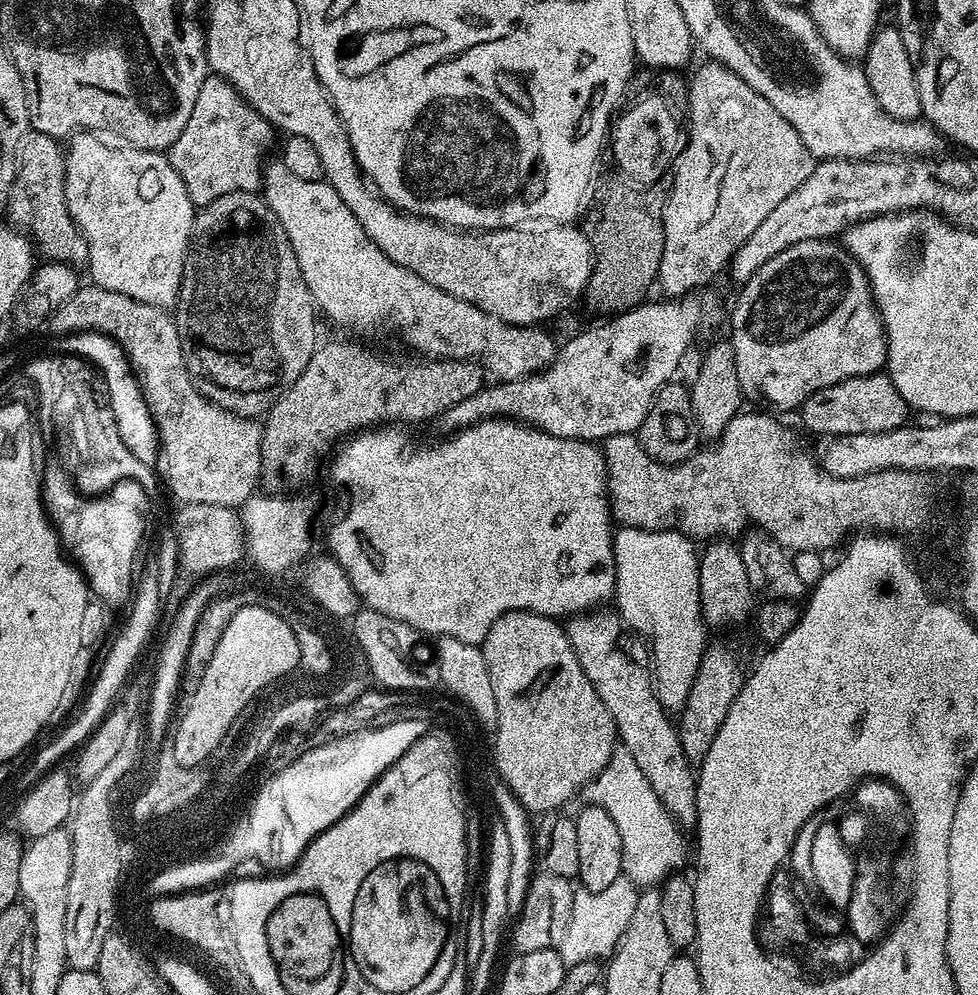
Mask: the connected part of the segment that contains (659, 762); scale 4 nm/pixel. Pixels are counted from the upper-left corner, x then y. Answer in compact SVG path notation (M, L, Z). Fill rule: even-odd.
M608 610L585 612L581 615L573 616L567 621L566 631L570 646L582 666L586 678L590 678L594 690L598 690L598 698L602 698L606 710L614 718L616 734L623 751L630 753L634 758L634 762L638 762L638 766L642 769L642 774L646 774L650 786L654 786L654 794L658 794L662 806L671 814L677 825L684 830L695 829L697 773L682 750L682 742L680 741L677 725L673 722L673 719L671 722L668 718L669 713L658 702L653 681L645 673L644 677L624 657L623 650L619 648L620 628L622 629L622 621L619 615L612 610L609 610L609 612L604 611Z

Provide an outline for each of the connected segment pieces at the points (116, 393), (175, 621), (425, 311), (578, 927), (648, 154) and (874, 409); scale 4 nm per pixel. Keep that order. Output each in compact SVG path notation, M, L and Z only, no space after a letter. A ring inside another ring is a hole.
M99 332L68 333L67 336L55 339L57 353L73 355L79 359L87 360L93 367L101 372L108 390L109 411L115 416L115 424L119 429L119 437L132 454L140 462L150 466L155 465L159 440L157 438L156 423L149 413L148 403L141 393L140 386L132 373L132 367L124 351L108 336Z
M209 575L207 578L201 579L200 584L189 591L188 597L181 602L179 610L176 612L176 615L171 617L170 625L168 628L168 637L164 640L164 645L160 648L160 661L156 664L156 681L152 684L152 701L149 704L146 704L146 712L148 708L148 718L146 717L146 732L149 737L153 736L154 741L160 742L165 737L165 732L168 731L169 723L173 718L173 711L176 706L177 693L180 691L180 678L181 672L184 668L184 660L187 657L188 647L191 644L191 638L194 634L195 624L198 622L200 615L203 614L204 608L207 607L216 597L221 597L227 593L233 591L234 585L232 585L231 575Z
M282 162L271 164L269 163L262 172L262 195L264 201L268 203L270 210L274 210L278 222L282 222L282 230L286 230L286 238L290 238L290 246L294 250L294 254L298 258L298 266L302 270L302 278L310 290L317 309L323 315L325 312L334 323L345 324L346 327L354 328L358 332L397 332L410 347L417 348L420 351L417 353L423 354L428 358L462 360L465 362L476 362L472 360L480 359L496 375L493 377L500 382L505 380L525 380L526 377L534 376L537 372L543 372L545 368L549 368L552 365L552 360L555 359L558 351L558 344L557 341L552 341L543 332L545 330L543 327L507 324L490 314L486 314L482 310L478 310L478 306L470 306L470 302L462 302L462 298L454 298L454 294L446 294L442 290L438 290L438 286L434 286L430 282L418 278L418 274L414 274L410 270L398 266L398 262L386 258L386 254L382 254L382 250L378 250L378 246L374 246L374 242L368 237L366 230L362 230L358 218L354 218L354 214L350 214L350 206L346 206L346 202L342 202L342 198L338 198L336 191L327 182L324 180L305 182L303 178L294 178L294 174L290 174Z
M625 876L616 879L606 890L592 892L577 889L572 898L570 926L567 928L566 938L558 946L565 967L588 960L607 959L634 914L638 896L637 887Z
M648 100L644 104L635 101L631 109L618 120L619 118L615 121L610 136L610 148L612 144L615 160L626 177L640 184L648 184L644 186L652 185L650 183L656 181L673 163L682 132L674 131L674 122L660 100Z
M886 374L846 378L829 388L818 390L798 409L800 420L820 438L862 434L863 432L889 432L909 423L908 403L898 394L894 382Z

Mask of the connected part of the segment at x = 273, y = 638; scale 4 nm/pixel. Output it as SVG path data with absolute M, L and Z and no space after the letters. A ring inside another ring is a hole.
M263 603L246 605L238 610L222 630L217 648L212 651L198 699L192 700L192 708L186 710L182 732L177 735L176 756L187 760L208 756L210 749L216 745L216 740L223 738L224 728L230 723L232 716L237 716L239 713L242 701L248 700L248 695L255 692L257 686L264 684L264 676L278 676L280 668L288 668L288 660L296 660L299 651L298 641L290 636L290 627L279 617L278 612L272 612Z

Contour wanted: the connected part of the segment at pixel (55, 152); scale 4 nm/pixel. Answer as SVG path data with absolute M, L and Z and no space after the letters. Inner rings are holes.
M31 131L21 141L14 182L4 209L11 225L29 234L35 251L45 261L68 264L77 270L88 263L86 238L70 218L65 196L65 151L55 137Z

